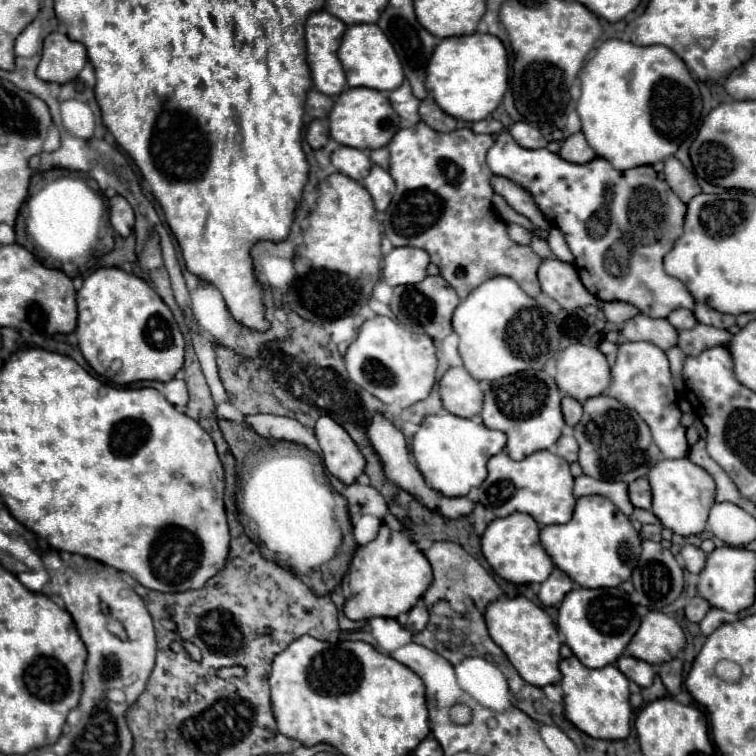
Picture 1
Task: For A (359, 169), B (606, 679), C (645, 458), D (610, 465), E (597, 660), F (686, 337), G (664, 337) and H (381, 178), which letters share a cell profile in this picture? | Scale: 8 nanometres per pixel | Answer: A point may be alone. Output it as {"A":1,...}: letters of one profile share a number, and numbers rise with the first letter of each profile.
{"A":1,"B":2,"C":3,"D":3,"E":4,"F":5,"G":6,"H":7}

